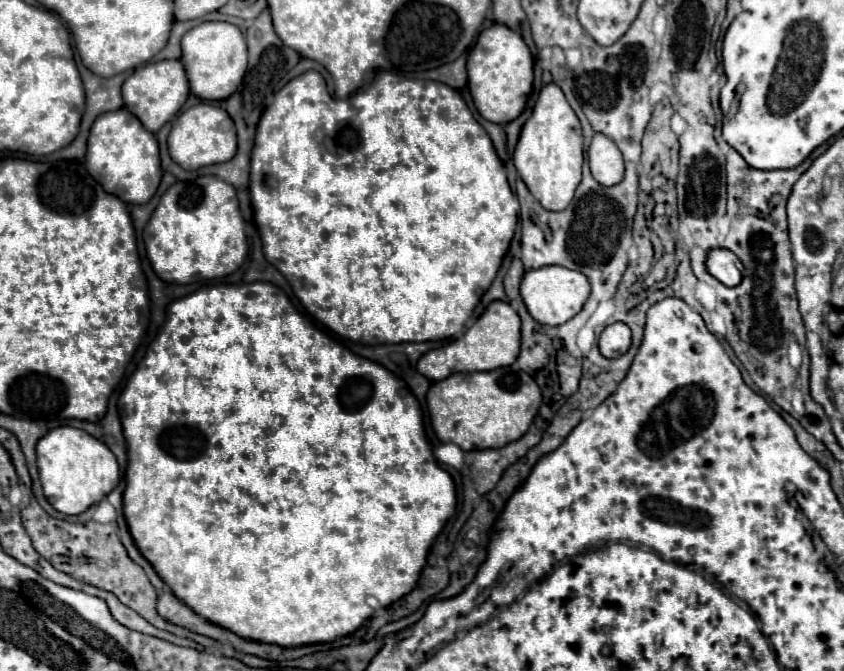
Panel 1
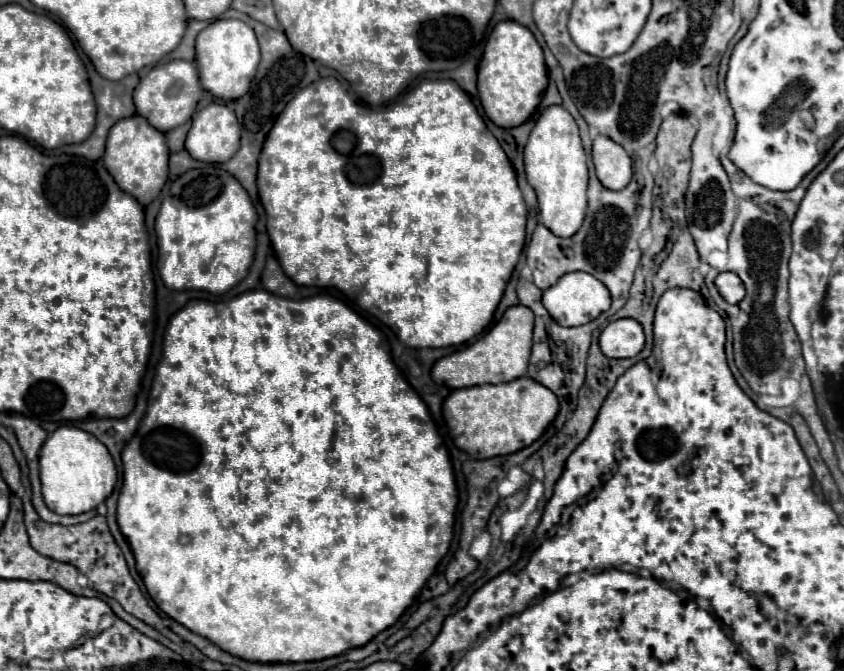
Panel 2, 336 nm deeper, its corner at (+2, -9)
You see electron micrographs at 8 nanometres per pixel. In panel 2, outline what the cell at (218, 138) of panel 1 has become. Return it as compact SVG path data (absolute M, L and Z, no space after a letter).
M209 104L195 112L185 138L191 158L211 164L227 162L239 148L239 120L225 104Z

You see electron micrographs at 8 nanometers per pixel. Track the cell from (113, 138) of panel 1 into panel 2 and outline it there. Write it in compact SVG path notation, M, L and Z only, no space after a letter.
M135 114L129 118L119 120L107 136L103 164L107 172L113 176L117 186L131 194L139 204L147 206L151 200L155 200L167 182L167 160L169 160L169 148L165 144L165 134L151 128L143 116Z

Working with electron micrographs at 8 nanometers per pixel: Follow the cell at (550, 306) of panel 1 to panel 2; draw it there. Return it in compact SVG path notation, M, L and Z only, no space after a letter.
M569 272L559 278L557 284L551 288L543 290L543 306L549 312L549 316L559 324L559 326L583 326L591 320L595 320L601 312L609 310L611 306L611 296L607 288L595 280L587 272Z

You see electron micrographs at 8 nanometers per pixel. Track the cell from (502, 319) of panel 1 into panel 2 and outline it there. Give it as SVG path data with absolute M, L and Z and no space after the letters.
M521 304L511 306L509 310L505 310L503 318L477 342L437 360L431 368L431 378L437 384L445 384L447 388L501 384L521 378L527 374L531 354L531 334L533 334L533 312Z

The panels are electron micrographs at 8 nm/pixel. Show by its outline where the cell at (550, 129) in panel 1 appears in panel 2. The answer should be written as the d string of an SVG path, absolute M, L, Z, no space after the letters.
M549 106L541 112L525 146L527 182L537 194L539 222L555 236L569 238L579 230L587 208L587 156L581 146L579 128L563 106Z

